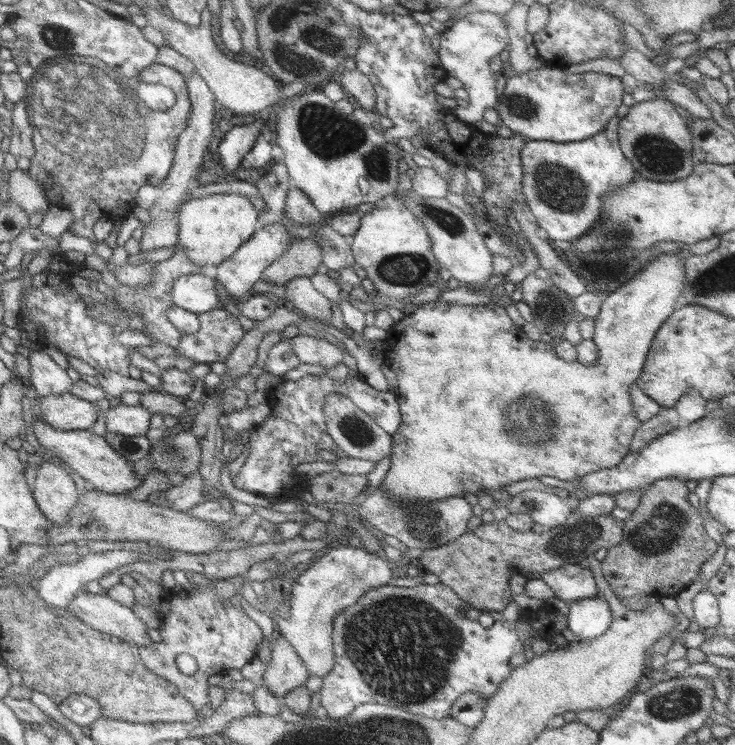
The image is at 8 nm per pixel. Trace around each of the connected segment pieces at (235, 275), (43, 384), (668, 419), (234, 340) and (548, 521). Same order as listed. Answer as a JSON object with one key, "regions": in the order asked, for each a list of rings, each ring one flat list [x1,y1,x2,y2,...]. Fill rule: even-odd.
{"regions":[[[281,223,262,226,234,253,234,256,217,265,218,282,224,286,224,290,228,292,231,300,238,302,249,298,253,293,252,286,261,279,265,269,268,269,277,258,280,258,286,248,290,246,288,238,288,231]],[[44,349,31,352,32,385,37,399,50,395,67,393,75,385,76,376,71,369,62,368]],[[660,407,660,412,641,422,641,425,634,431,629,452,638,452,653,440,664,434,674,432,678,428,678,414,674,407]],[[221,308,201,313,202,328,196,334,184,336,177,352,194,360,200,364,214,364,214,362,225,362,229,354,233,352,241,338,245,336,245,331,236,316]],[[526,490,515,494,509,500,508,507,510,514,515,512,528,515,542,531,561,526,573,513,567,500,540,490]]]}

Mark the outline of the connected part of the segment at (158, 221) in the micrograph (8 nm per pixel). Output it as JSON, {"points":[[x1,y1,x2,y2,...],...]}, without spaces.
{"points":[[194,74,192,80,188,82,190,98,193,102,193,116,191,116,186,132,182,133,181,140,179,140,176,162,174,162,172,173,157,187,160,195,158,201,151,208,150,215,152,215,153,220,151,220,149,226,146,226,145,235,141,240,141,247,143,248,141,253,149,253,154,249,179,245,178,212,180,212,180,209,178,208,182,208,182,204,186,204,190,200,188,192,194,186,195,179,204,164,204,156,208,152,208,146,214,138,214,126,216,126,214,120,216,120,216,113,219,108,217,98,208,82,200,74]]}

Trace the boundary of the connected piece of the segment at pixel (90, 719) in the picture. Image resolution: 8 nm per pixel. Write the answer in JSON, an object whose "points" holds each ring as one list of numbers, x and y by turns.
{"points":[[73,694,60,706,67,718,82,726,91,727,103,717,102,705,95,698,84,694]]}

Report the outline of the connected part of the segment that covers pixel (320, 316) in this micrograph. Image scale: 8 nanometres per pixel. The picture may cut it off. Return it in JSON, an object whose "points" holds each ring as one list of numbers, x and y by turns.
{"points":[[310,277,292,278,285,286,286,305,298,310,308,320,330,324,331,301,315,290]]}

